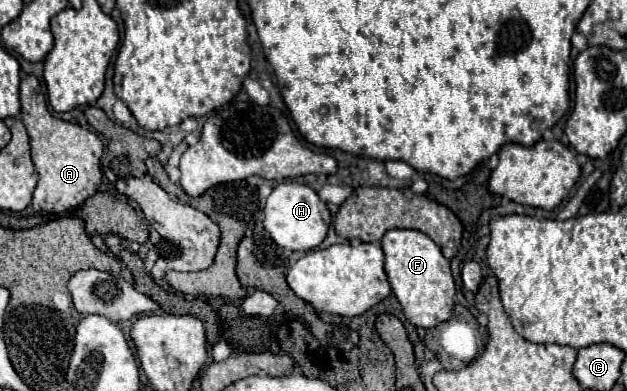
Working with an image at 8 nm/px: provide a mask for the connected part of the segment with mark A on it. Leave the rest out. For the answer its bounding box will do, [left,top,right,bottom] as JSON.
[21,75,103,213]

